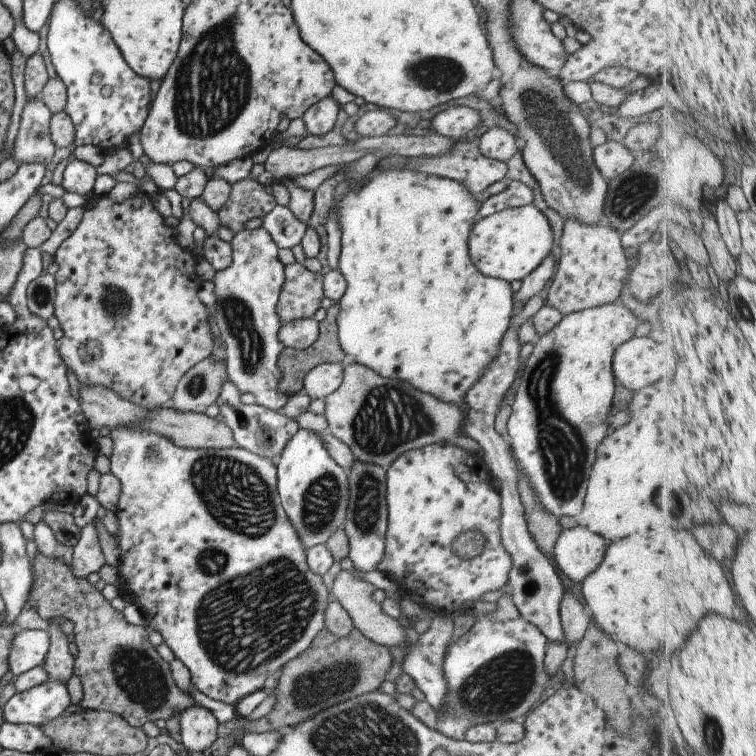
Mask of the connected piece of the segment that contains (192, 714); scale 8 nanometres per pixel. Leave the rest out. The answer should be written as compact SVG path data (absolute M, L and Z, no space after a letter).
M190 705L180 714L181 739L189 751L202 752L216 740L219 722L208 708Z

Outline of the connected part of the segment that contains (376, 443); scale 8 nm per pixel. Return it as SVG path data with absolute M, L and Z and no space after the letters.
M350 360L343 364L341 385L325 399L326 431L352 451L354 460L387 469L405 452L458 436L463 412L455 404L436 400L408 382L380 376Z

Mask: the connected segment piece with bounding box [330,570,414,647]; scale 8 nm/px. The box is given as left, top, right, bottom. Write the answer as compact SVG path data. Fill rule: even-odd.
M341 570L333 582L333 588L330 590L330 596L333 600L338 601L346 612L350 615L356 629L358 629L366 638L382 646L408 646L413 640L414 634L408 628L404 628L395 618L389 617L381 607L381 604L374 601L372 593L376 588L350 572Z

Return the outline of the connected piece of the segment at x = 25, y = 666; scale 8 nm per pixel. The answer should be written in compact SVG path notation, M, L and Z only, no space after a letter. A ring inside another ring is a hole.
M25 629L13 638L7 665L14 678L34 667L43 666L50 646L47 631Z

